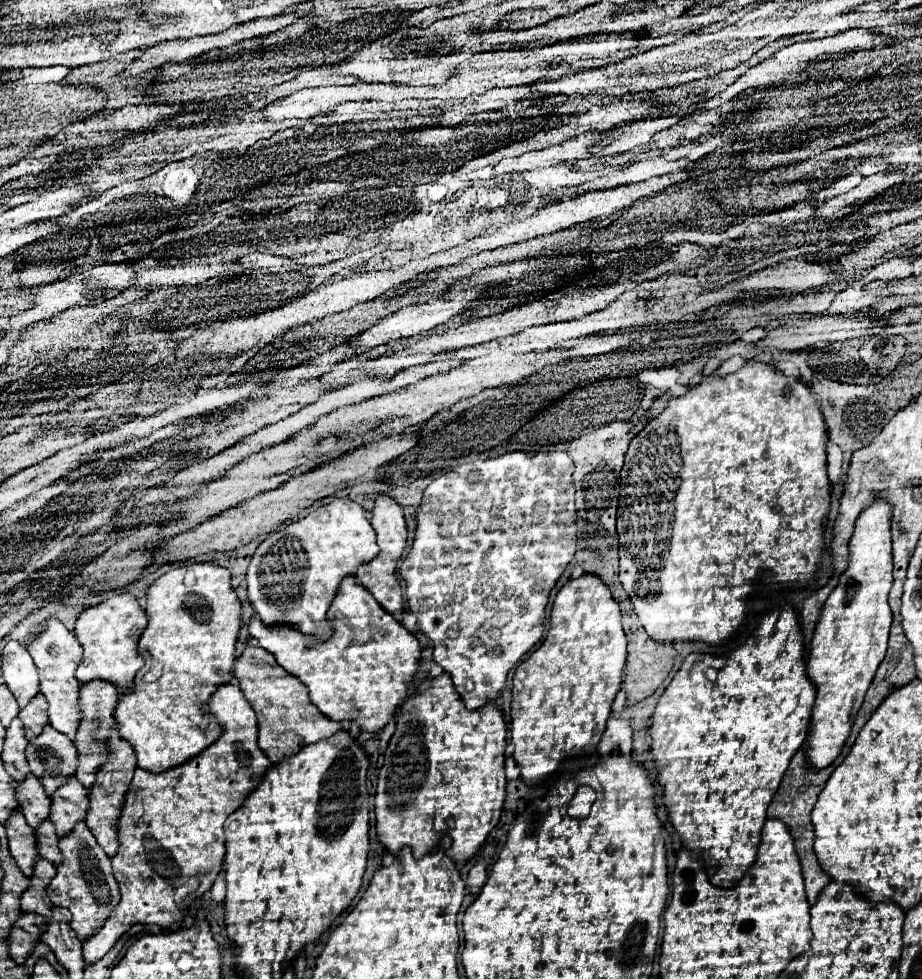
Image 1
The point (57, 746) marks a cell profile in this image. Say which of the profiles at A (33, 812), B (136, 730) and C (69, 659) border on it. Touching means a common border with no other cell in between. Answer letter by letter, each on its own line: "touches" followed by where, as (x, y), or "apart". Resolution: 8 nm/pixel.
A: touches (34, 775)
B: apart
C: touches (60, 731)

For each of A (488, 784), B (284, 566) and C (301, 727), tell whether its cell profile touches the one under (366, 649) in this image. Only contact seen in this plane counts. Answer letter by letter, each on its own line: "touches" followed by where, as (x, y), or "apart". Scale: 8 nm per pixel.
A: touches (400, 704)
B: touches (325, 616)
C: touches (298, 679)

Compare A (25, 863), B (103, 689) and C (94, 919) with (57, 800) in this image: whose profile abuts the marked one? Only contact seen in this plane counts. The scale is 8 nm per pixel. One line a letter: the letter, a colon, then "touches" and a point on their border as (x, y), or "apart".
A: apart
B: touches (80, 782)
C: touches (72, 830)

